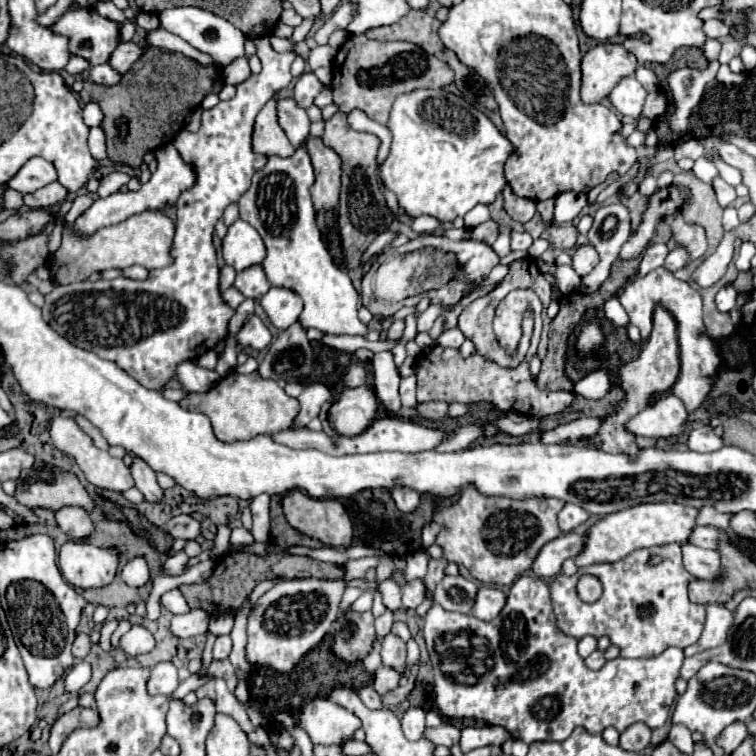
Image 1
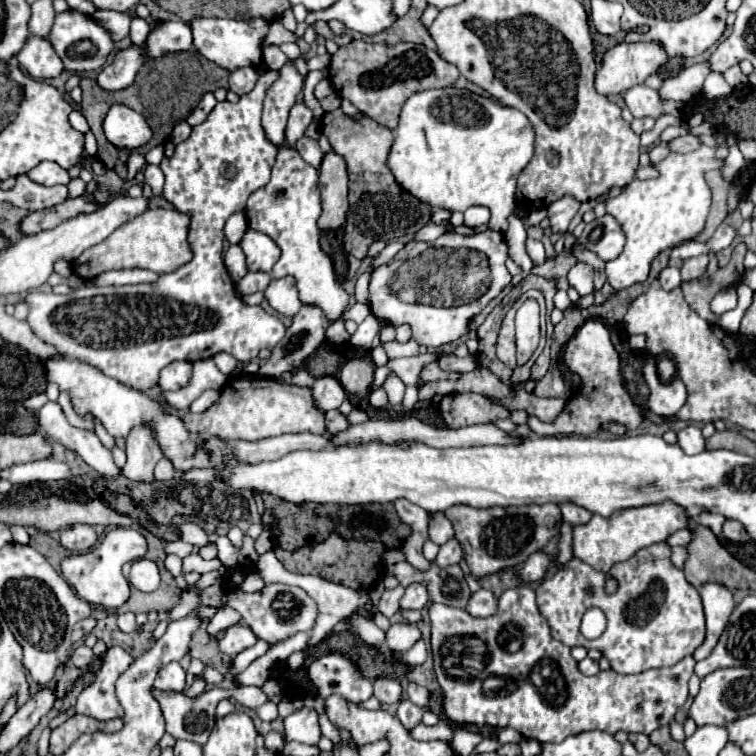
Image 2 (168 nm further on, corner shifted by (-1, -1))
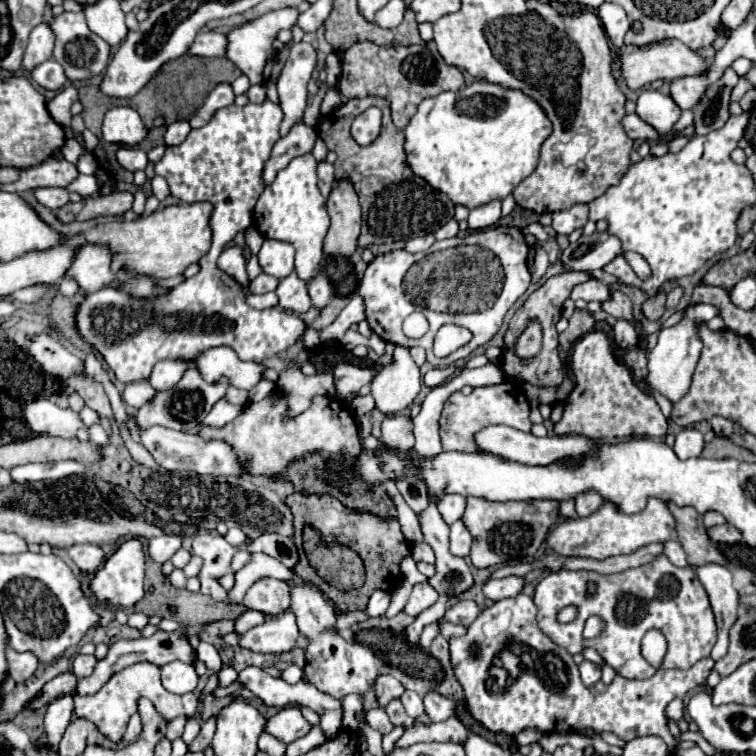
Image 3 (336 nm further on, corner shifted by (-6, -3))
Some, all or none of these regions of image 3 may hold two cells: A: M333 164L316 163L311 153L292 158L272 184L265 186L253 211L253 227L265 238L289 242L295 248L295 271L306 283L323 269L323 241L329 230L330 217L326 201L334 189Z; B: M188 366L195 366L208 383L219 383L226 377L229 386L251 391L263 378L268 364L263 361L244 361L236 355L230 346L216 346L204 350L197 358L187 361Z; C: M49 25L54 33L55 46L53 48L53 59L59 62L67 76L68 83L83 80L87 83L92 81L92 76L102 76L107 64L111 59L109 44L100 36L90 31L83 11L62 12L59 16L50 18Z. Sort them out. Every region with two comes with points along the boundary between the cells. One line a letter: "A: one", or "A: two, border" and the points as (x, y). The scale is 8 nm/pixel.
A: two, border (317, 164), (317, 189), (326, 199)
B: one
C: one

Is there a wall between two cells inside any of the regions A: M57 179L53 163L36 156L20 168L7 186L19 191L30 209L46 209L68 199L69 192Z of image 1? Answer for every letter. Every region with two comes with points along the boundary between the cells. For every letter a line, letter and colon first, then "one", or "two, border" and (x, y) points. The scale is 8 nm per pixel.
A: two, border (57, 180), (39, 188), (22, 195)

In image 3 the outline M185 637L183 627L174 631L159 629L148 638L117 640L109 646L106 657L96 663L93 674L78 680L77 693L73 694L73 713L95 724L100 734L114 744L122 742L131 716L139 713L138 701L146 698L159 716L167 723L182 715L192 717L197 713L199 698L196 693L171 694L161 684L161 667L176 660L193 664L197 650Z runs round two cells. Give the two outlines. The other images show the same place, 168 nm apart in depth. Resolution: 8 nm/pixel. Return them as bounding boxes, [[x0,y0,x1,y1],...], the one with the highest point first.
[[77,626,197,695],[73,662,199,744]]

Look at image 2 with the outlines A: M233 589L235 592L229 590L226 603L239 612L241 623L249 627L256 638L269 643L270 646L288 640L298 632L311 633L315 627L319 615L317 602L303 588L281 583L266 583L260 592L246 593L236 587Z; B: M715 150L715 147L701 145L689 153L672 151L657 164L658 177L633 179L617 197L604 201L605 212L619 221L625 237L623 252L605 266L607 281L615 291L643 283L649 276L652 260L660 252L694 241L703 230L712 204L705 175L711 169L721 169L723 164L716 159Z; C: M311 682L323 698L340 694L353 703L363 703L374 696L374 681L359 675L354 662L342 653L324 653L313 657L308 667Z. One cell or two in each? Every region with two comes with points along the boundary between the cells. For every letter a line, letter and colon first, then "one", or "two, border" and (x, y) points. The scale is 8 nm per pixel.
A: one
B: one
C: one

